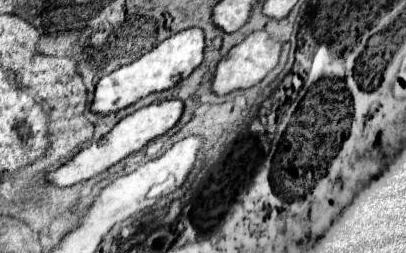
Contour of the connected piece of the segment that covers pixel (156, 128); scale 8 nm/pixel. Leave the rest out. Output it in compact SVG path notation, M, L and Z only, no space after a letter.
M165 99L161 103L151 103L145 105L141 109L137 109L135 113L123 117L103 139L93 141L91 145L87 145L85 149L81 149L69 163L65 163L63 167L59 167L57 171L51 171L47 175L47 179L59 187L67 187L67 185L75 185L79 181L87 181L103 171L107 171L111 165L115 165L117 161L129 157L131 153L143 149L149 141L153 141L155 137L167 133L183 115L183 101L179 99Z

